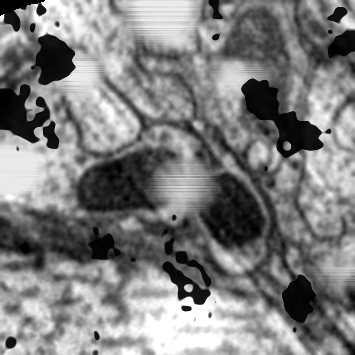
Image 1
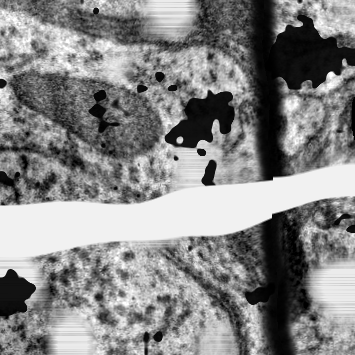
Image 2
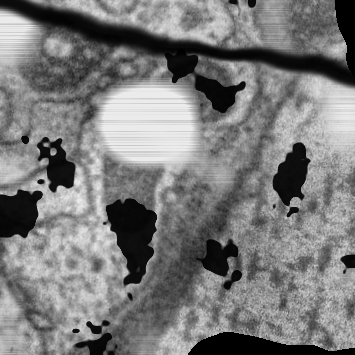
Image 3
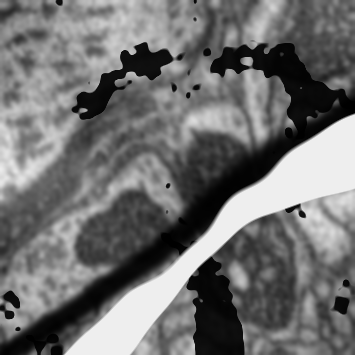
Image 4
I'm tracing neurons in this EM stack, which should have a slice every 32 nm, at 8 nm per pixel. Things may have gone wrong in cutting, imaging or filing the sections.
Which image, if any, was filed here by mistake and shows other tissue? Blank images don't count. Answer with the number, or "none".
2

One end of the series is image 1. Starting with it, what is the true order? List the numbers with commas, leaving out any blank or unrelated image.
1, 3, 4

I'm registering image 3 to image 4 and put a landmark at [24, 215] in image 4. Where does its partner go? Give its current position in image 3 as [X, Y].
[168, 289]

